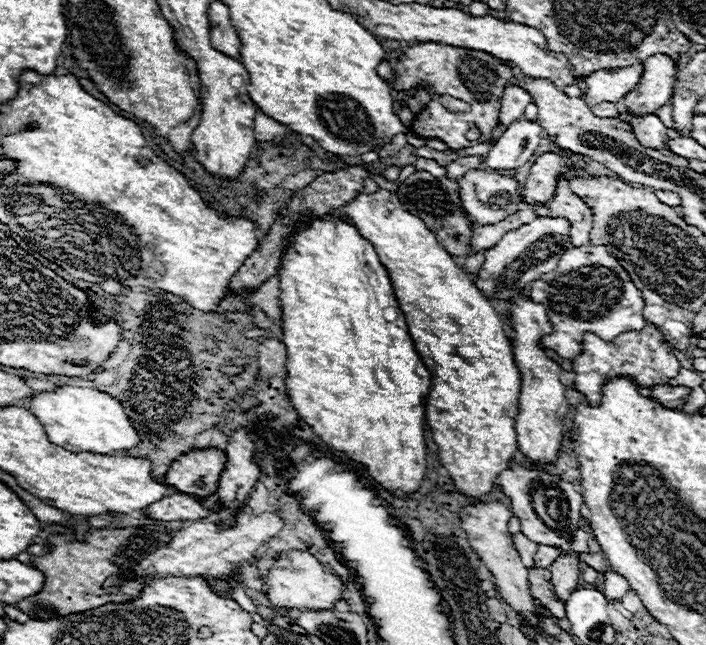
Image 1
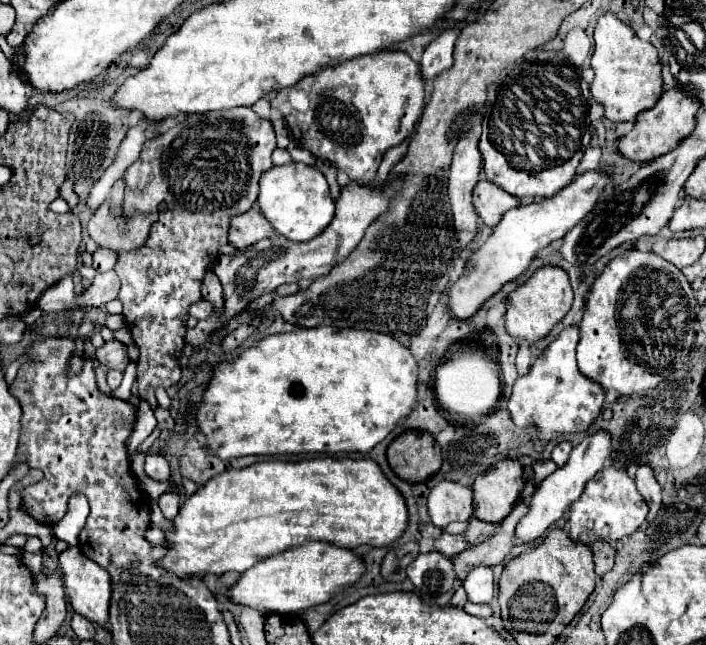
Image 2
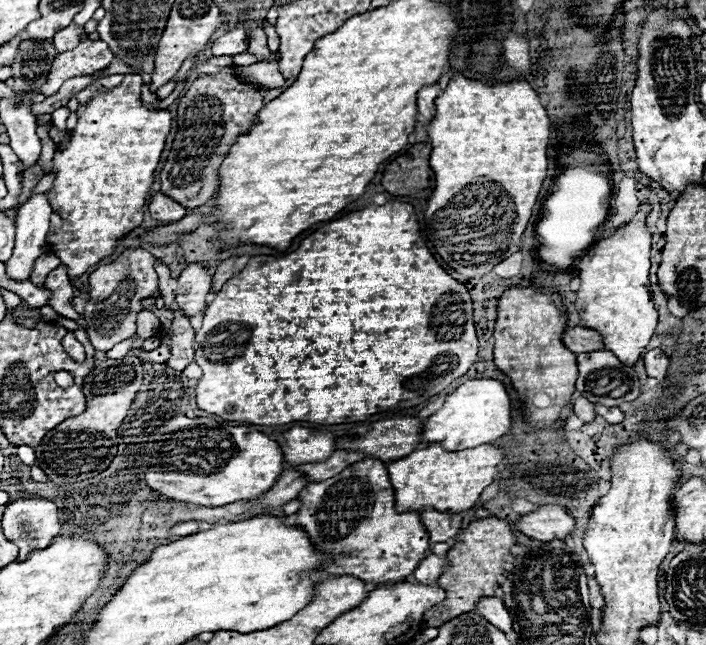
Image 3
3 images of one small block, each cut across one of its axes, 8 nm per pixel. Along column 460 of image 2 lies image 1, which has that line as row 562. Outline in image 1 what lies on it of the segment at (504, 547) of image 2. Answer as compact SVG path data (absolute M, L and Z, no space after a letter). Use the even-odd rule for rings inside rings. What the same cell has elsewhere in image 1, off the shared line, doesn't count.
M576 552L560 554L552 566L550 566L550 582L560 600L568 600L568 592L572 588L578 588L578 572L580 572L580 560Z

